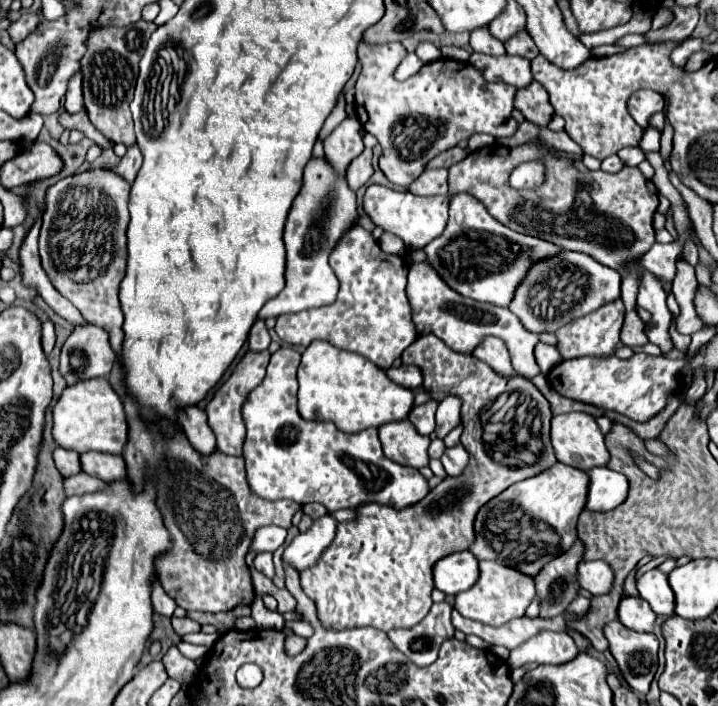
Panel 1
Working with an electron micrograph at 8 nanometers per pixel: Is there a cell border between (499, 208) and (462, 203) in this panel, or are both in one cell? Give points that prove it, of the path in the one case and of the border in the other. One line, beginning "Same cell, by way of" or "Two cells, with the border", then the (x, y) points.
Two cells, with the border (450, 197), (453, 197), (455, 194), (470, 194), (485, 206), (487, 212), (495, 220), (504, 224), (507, 228), (515, 230), (515, 232), (545, 239)

